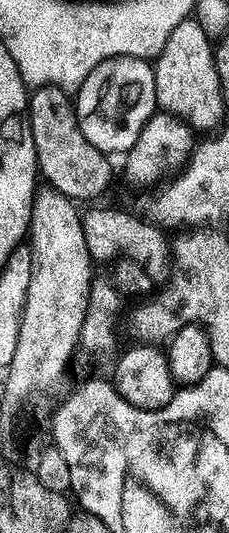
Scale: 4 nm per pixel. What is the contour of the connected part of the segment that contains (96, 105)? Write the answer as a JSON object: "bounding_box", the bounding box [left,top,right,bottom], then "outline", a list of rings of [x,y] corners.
{"bounding_box":[75,52,159,156],"outline":[[[129,52],[103,60],[75,92],[75,105],[83,136],[107,156],[124,155],[139,140],[143,124],[159,110],[153,66]]]}

